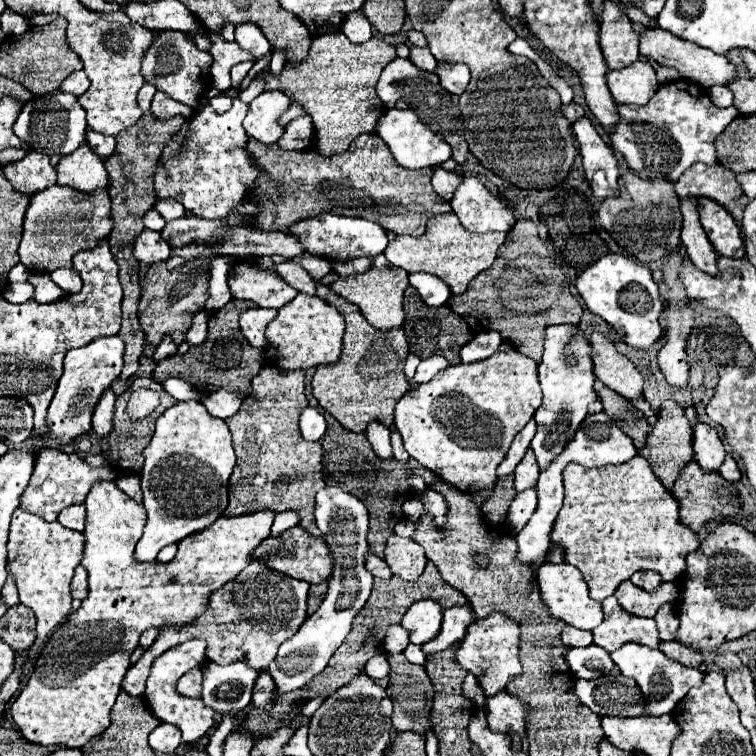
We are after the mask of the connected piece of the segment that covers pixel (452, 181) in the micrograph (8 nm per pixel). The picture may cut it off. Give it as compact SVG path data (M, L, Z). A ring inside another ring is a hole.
M437 168L433 178L431 178L431 184L433 184L433 190L443 198L443 200L451 200L453 198L453 192L457 190L457 186L463 182L463 176L457 174L457 172L449 172L449 170L443 170L443 168Z

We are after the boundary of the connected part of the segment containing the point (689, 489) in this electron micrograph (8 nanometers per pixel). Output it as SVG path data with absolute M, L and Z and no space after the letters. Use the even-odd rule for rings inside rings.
M695 460L681 470L681 476L677 478L677 484L673 486L671 492L679 500L681 522L685 522L693 532L699 532L711 520L735 518L741 510L741 498L739 498L735 484L727 482L727 488L725 488L723 476L719 476L719 472L705 474L705 472L701 472L701 466L695 464Z

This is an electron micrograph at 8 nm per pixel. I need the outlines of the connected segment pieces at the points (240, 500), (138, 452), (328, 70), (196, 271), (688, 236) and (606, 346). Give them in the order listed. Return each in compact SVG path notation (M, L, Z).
M261 368L261 372L253 378L253 392L241 402L237 414L227 418L227 426L233 434L233 448L237 454L237 464L231 476L229 486L229 508L225 516L241 516L255 510L271 508L275 514L285 510L295 510L301 516L301 526L313 536L321 536L319 528L313 520L313 506L315 494L325 486L323 470L321 470L321 456L323 446L317 450L319 442L307 442L299 432L299 414L307 408L307 398L303 392L305 372L277 372L277 368Z
M149 380L147 388L159 392L159 406L145 418L141 420L133 420L129 414L127 414L127 402L129 402L129 396L131 396L131 390L123 392L117 402L115 402L115 418L113 418L113 432L109 434L109 446L111 446L111 452L109 452L109 464L117 470L117 472L131 472L131 474L139 474L141 468L143 468L143 450L145 446L149 444L153 432L155 432L155 420L159 414L163 414L169 406L173 406L177 400L173 396L169 396L161 384L157 384L155 380Z
M339 30L315 36L309 54L301 64L285 64L279 76L273 76L267 68L261 76L265 78L265 90L281 90L293 98L293 102L305 108L305 112L313 118L319 140L317 150L325 158L331 158L345 152L353 138L375 132L377 120L385 112L385 106L375 94L375 84L381 70L395 58L395 48L383 38L371 38L367 42L353 44Z
M189 244L189 248L171 250L169 260L149 266L139 300L139 322L145 334L147 356L157 350L163 336L171 336L177 346L185 340L193 312L201 310L207 300L207 270L213 258L207 248L193 248L193 244Z
M685 198L681 204L683 214L683 230L681 230L681 242L687 248L687 256L701 268L703 272L717 274L717 252L711 246L697 212L697 198Z
M593 332L591 338L591 358L593 358L593 372L595 376L617 394L625 396L627 400L635 400L643 394L643 376L635 368L635 364L619 354L601 332Z

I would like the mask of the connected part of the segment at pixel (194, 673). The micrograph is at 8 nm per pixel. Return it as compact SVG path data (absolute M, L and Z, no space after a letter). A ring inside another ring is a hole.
M193 668L191 672L187 672L185 676L181 676L181 680L177 682L177 690L183 694L183 696L189 696L189 698L199 698L201 696L201 684L203 684L203 672L201 668Z

